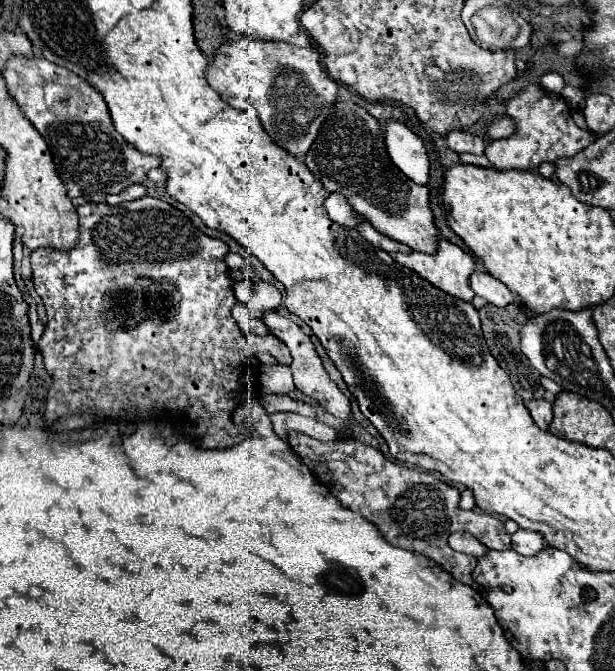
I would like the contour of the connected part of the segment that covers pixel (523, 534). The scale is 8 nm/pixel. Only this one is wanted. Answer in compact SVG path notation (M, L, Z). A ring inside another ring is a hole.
M517 530L511 536L511 548L523 556L535 556L537 552L541 552L545 546L545 540L539 532L531 532L531 530Z

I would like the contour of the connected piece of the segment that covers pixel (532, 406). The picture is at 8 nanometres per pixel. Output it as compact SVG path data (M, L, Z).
M533 400L527 404L529 408L529 414L533 418L533 422L541 428L541 430L547 430L553 414L551 414L551 404L547 400Z

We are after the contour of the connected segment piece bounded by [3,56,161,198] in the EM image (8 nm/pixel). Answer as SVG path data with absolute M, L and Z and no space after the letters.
M43 56L35 58L35 60L11 58L7 62L7 68L3 70L3 78L7 78L9 96L19 104L25 118L39 130L39 134L47 142L47 146L53 154L57 172L63 178L63 182L67 184L69 198L89 196L89 194L97 194L97 192L119 194L131 184L145 182L147 172L161 164L161 158L157 154L143 154L119 138L119 132L115 132L115 128L113 128L109 108L107 108L103 96L93 86L89 86L81 76L71 74L71 70L51 64Z

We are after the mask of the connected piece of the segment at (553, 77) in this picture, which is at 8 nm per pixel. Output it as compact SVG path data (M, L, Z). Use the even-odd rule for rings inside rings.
M548 72L547 74L543 75L540 80L540 84L548 91L558 94L565 86L563 78L554 72Z

